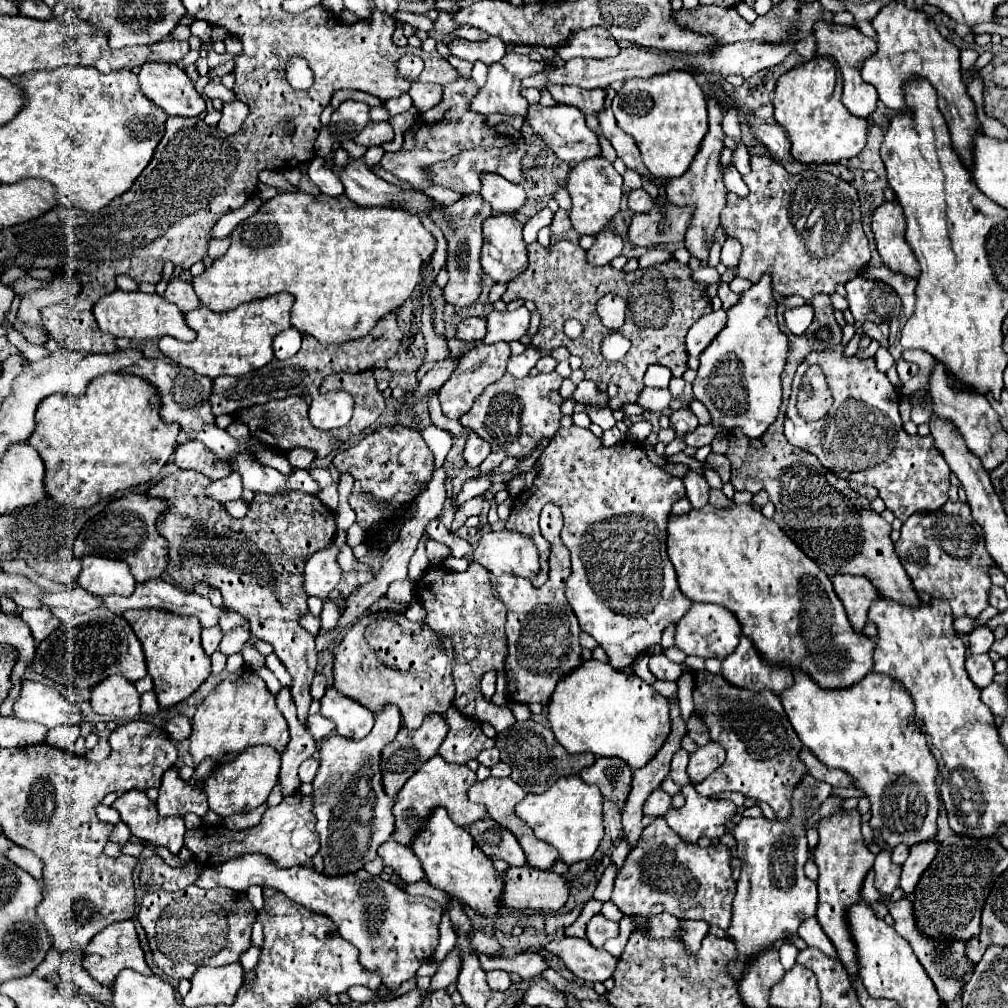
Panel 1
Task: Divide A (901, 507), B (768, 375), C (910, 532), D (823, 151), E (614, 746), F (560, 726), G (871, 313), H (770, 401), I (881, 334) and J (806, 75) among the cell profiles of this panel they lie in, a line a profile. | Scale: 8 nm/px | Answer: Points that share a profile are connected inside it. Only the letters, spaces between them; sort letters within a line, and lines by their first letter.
A
B H
C
D J
E F
G
I

